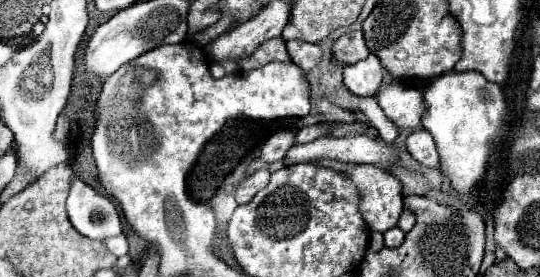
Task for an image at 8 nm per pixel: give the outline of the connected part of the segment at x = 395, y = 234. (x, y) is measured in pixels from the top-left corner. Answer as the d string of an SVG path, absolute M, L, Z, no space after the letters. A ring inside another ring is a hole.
M390 228L388 232L384 232L384 244L386 244L388 248L400 246L402 240L404 240L404 232L402 232L400 228Z

